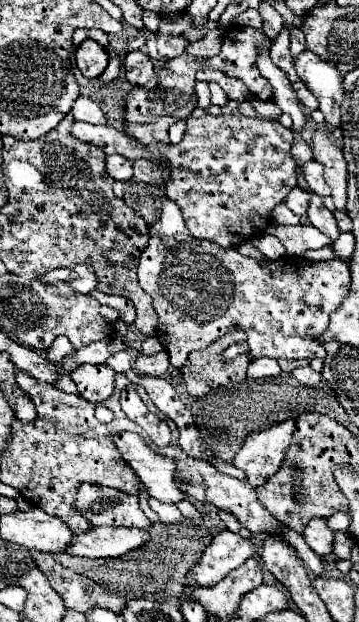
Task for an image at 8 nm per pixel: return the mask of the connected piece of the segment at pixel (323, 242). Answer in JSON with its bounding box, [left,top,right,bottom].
[277,223,327,257]

